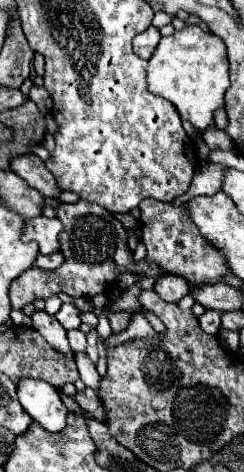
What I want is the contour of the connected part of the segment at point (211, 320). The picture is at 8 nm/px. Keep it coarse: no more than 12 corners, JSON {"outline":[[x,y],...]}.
{"outline":[[219,312],[199,316],[201,330],[217,334],[221,326]]}

